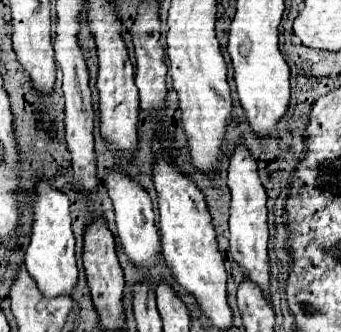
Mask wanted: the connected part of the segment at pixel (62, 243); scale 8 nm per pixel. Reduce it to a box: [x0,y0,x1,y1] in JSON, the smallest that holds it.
[25,180,79,296]

